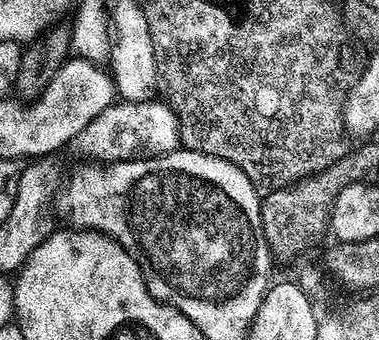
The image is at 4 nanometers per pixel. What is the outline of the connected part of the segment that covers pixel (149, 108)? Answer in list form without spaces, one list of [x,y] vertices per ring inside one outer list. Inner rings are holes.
[[[157,99],[115,102],[80,130],[76,144],[82,147],[82,152],[86,155],[83,157],[94,162],[148,160],[151,156],[166,156],[180,144],[178,119],[174,117],[169,104]]]

